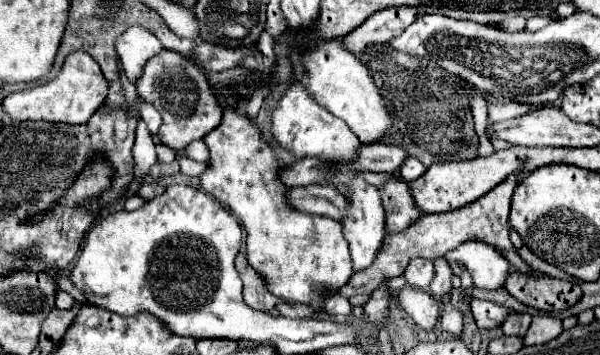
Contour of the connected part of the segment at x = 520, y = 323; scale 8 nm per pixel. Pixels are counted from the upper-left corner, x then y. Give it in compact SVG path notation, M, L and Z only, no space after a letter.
M510 312L510 318L502 324L502 330L506 336L518 336L524 338L528 326L530 326L530 316L528 314L518 314L518 312Z

